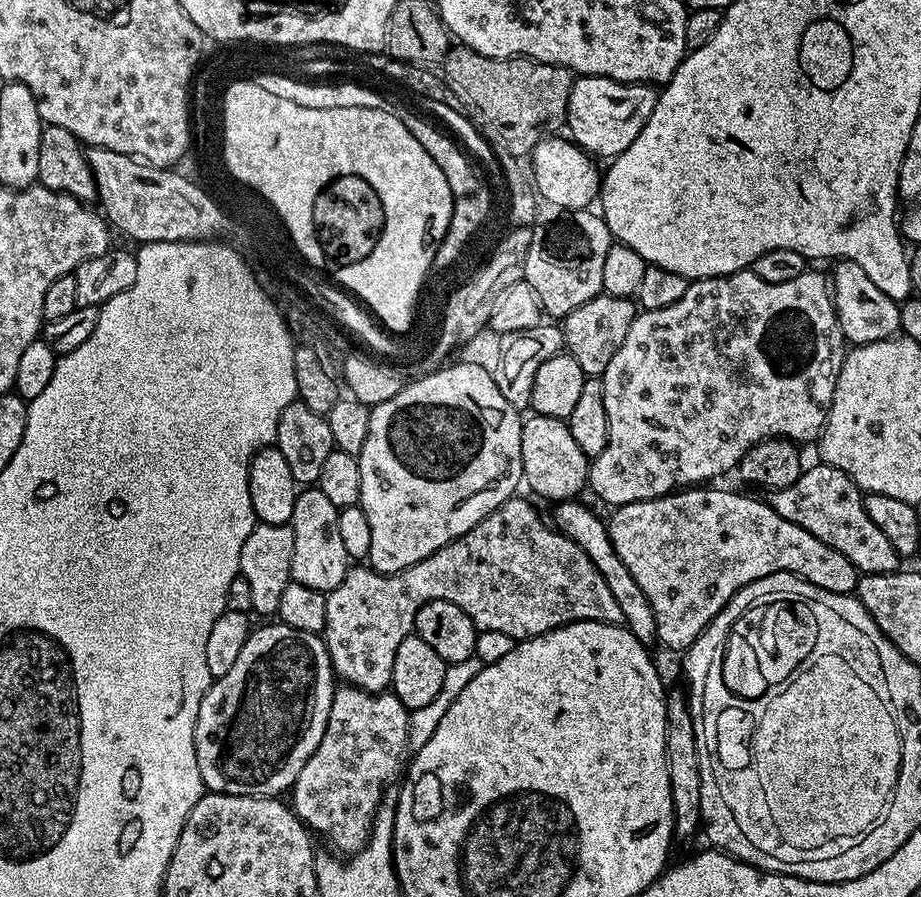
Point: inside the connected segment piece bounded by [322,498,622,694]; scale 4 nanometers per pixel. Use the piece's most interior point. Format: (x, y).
(514, 573)

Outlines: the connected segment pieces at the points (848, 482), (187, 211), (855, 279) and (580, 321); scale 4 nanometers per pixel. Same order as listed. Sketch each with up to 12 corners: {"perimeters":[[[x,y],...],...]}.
{"perimeters":[[[816,462],[766,502],[862,574],[902,557],[845,472]],[[88,148],[107,223],[153,244],[221,229],[179,171]],[[852,260],[830,272],[847,343],[900,332],[900,310]],[[601,294],[563,317],[564,348],[603,377],[637,315]]]}

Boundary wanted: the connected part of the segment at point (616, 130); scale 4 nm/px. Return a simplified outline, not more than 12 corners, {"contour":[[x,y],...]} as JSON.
{"contour":[[573,79],[567,135],[593,157],[638,138],[657,89]]}

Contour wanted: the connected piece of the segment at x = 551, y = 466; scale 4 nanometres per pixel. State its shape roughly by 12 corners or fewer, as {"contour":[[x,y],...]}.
{"contour":[[522,423],[523,483],[551,502],[579,497],[590,457],[567,423]]}

